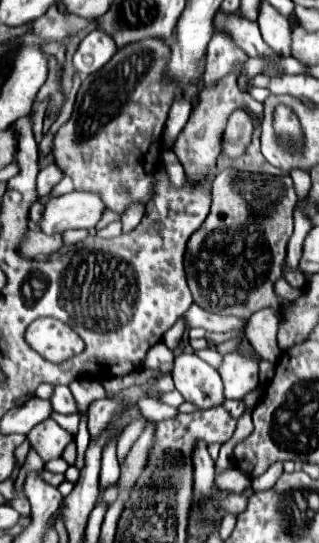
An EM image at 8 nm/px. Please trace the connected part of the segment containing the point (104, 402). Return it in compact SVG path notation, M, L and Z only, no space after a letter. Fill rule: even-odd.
M108 398L94 400L90 404L90 418L88 418L90 440L98 440L106 432L108 420L112 420L112 412L116 412L116 408L118 408L118 402L110 402Z

